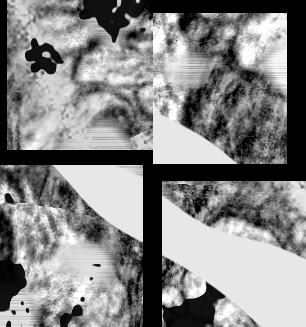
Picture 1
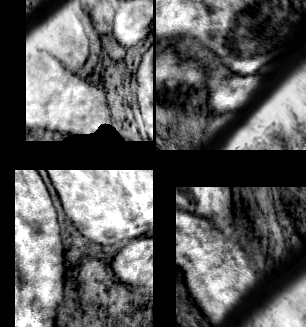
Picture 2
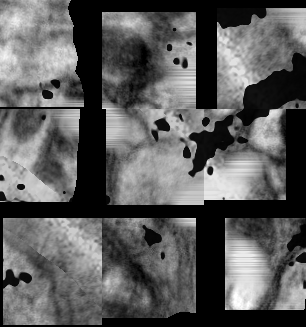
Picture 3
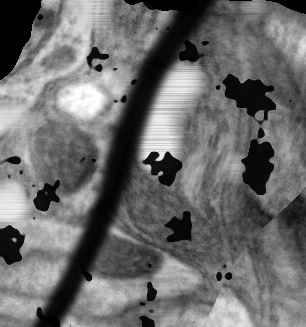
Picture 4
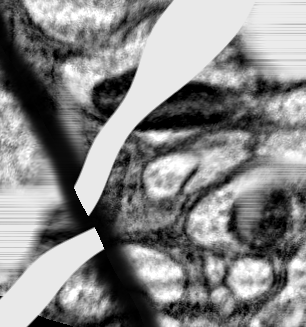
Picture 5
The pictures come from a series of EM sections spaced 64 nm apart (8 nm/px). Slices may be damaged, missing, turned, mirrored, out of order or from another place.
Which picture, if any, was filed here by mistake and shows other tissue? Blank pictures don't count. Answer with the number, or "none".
none

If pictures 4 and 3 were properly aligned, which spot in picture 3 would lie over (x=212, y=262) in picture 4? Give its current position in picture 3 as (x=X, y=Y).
(x=271, y=55)

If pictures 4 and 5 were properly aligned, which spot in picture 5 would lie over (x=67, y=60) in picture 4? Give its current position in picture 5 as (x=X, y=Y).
(x=269, y=319)

